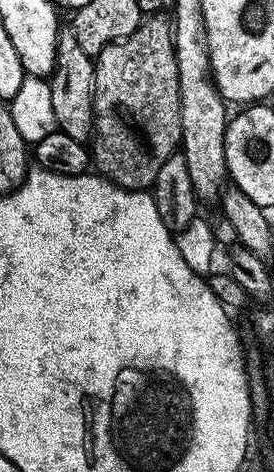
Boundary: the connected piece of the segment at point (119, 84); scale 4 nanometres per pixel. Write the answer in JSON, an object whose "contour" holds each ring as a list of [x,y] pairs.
{"contour":[[[149,16],[127,38],[106,46],[94,64],[91,164],[99,176],[123,189],[151,190],[162,163],[182,145],[178,59],[171,20]]]}

